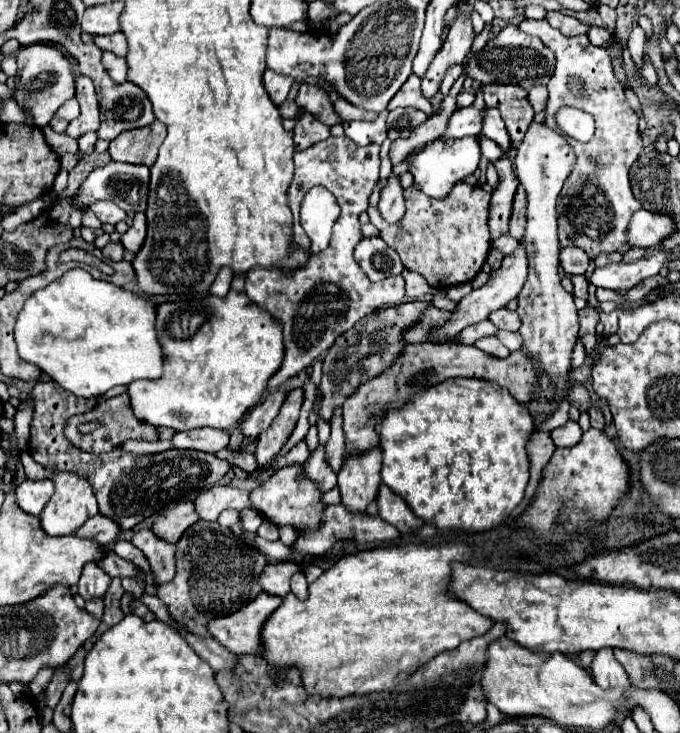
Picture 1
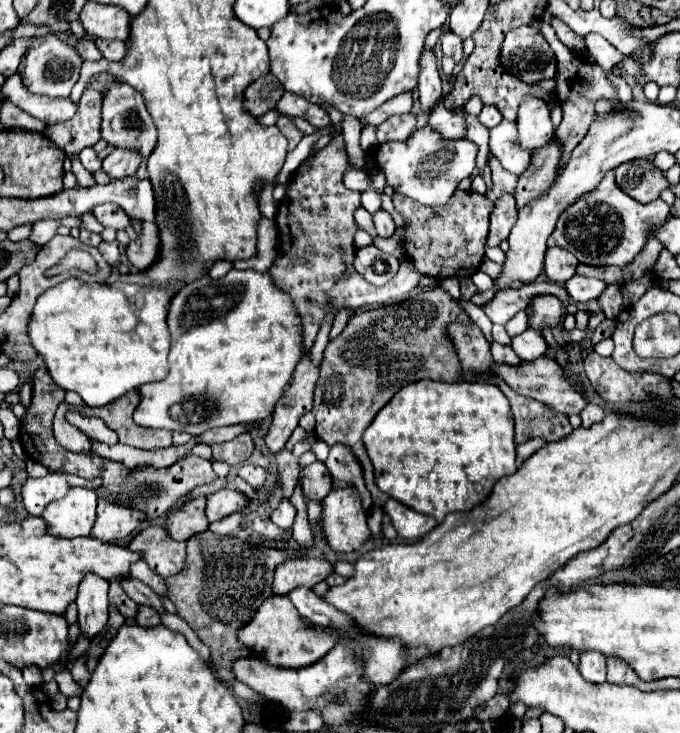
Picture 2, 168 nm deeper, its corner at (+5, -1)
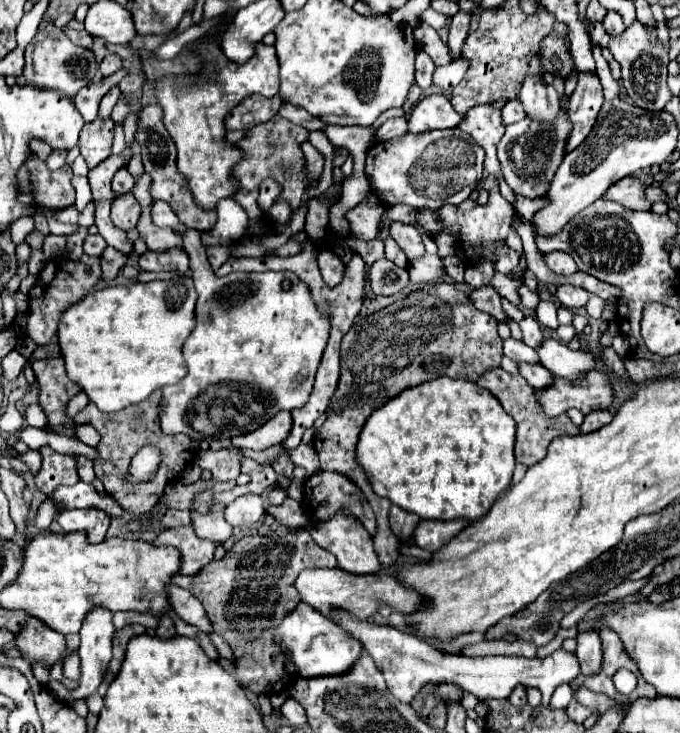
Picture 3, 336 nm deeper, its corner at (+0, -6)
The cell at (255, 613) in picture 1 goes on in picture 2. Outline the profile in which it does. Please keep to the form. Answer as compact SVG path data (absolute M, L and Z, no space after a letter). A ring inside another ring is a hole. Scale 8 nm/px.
M271 596L267 598L253 620L239 630L239 640L245 646L253 646L257 654L263 656L265 662L281 668L303 668L309 664L315 664L337 644L337 636L329 632L321 632L313 624L305 622L293 602L287 596Z

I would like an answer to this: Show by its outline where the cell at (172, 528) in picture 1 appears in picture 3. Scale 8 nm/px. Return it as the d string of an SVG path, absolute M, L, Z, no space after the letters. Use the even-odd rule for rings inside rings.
M212 505L208 513L192 511L192 527L200 539L226 541L232 535L232 527L224 519L224 505Z

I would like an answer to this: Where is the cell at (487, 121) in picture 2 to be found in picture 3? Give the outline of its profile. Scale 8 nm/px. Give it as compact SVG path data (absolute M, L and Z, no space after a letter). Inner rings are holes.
M518 99L514 101L508 101L504 107L502 107L502 123L504 125L510 125L510 123L516 123L520 119L524 119L524 109L522 109L522 103Z

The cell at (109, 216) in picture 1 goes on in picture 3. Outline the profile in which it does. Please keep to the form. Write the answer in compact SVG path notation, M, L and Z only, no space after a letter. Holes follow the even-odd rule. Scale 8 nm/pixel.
M122 195L118 197L114 203L112 203L112 223L118 227L118 229L124 229L124 231L130 231L136 227L136 221L140 217L140 205L136 203L134 195Z

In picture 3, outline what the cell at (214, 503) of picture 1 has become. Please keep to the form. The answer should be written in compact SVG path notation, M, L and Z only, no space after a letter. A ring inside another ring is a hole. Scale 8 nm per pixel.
M242 495L232 501L224 517L232 527L252 527L266 513L266 501L262 495Z

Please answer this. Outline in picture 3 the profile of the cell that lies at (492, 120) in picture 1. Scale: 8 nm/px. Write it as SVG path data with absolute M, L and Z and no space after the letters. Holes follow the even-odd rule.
M575 70L565 79L564 100L562 101L562 113L558 117L558 123L554 125L542 125L530 119L522 119L514 125L506 127L504 137L498 143L498 159L502 165L502 175L506 179L506 183L510 185L510 189L518 195L536 199L536 197L544 197L558 165L564 159L562 153L562 145L570 133L570 121L564 115L564 105L568 104L568 95L571 95L576 88L578 82L578 70Z

